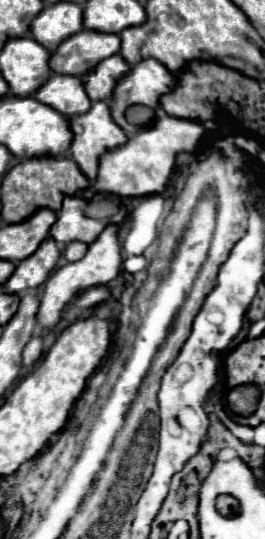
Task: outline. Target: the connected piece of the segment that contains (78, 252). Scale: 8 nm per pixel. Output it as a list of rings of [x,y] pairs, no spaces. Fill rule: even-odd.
[[[72,241],[72,243],[68,243],[68,245],[66,245],[64,257],[72,263],[72,261],[82,259],[82,257],[86,255],[86,251],[88,251],[88,245],[86,245],[86,243],[82,243],[82,241]]]

